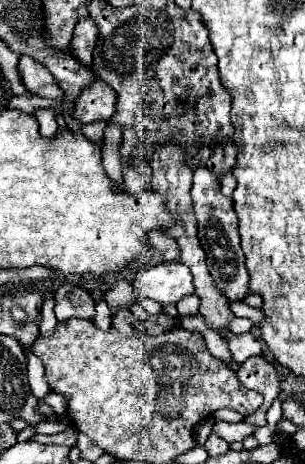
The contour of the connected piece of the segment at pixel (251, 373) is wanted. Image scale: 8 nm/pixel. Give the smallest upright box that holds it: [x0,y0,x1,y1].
[237,357,281,427]

